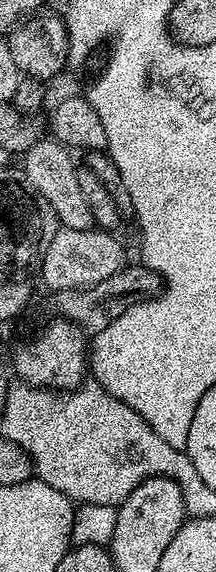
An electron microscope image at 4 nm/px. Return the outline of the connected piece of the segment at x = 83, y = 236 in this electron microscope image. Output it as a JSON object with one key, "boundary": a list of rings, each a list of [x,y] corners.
{"boundary":[[[60,227],[57,235],[53,235],[53,243],[43,256],[41,274],[48,290],[88,289],[90,285],[101,283],[101,279],[109,279],[117,270],[123,268],[123,245],[115,238],[116,234],[98,227],[89,231],[73,231]]]}

